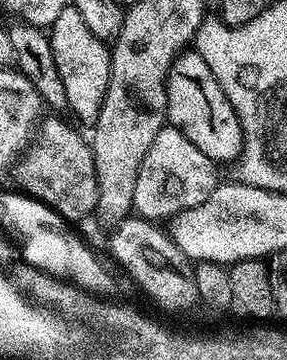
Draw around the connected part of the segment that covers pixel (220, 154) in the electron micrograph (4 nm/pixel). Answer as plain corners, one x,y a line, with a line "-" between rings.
186,50
172,64
168,75
168,118
167,123
177,128
206,158
213,162
220,160
241,159
244,150
244,131
238,122
238,114
234,114
234,106
226,98
222,86
218,86
218,78
210,74
210,66
202,62
195,50

